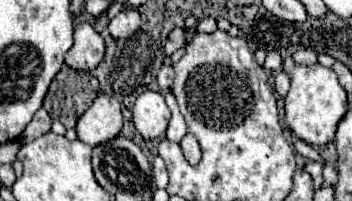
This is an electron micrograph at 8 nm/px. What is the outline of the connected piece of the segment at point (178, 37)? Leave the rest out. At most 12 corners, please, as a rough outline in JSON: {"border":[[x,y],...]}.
{"border":[[172,29],[164,45],[166,55],[172,55],[184,45],[184,29]]}

